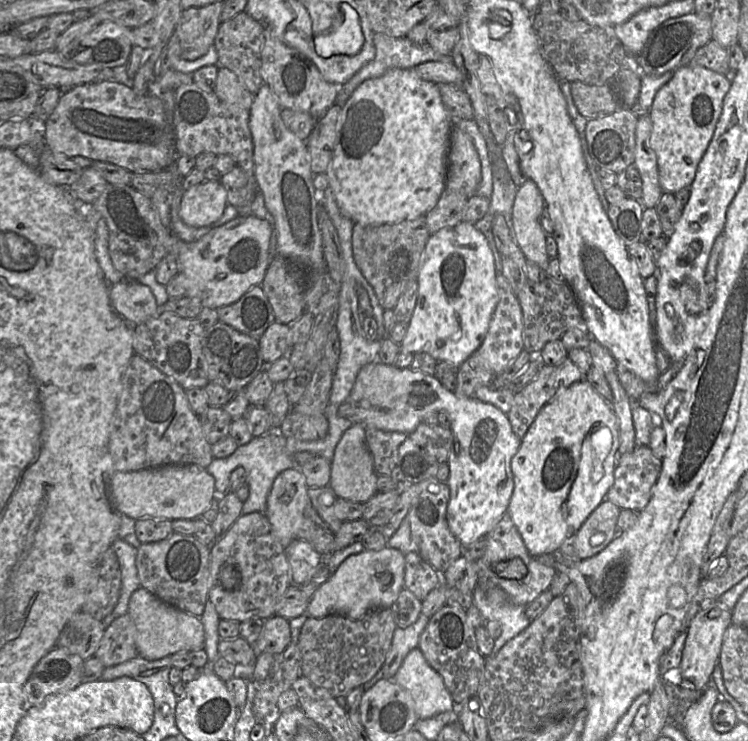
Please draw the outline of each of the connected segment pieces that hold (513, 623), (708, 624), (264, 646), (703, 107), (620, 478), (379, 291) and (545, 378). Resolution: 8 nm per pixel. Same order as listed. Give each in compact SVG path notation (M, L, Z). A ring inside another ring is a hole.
M478 585L473 592L473 603L485 621L496 620L502 625L502 634L495 640L492 653L488 657L494 657L508 641L523 632L531 623L525 614L526 606L505 604L493 607L483 588Z
M719 599L706 601L702 604L687 629L682 660L675 674L677 677L692 683L699 691L703 692L709 685L714 668L718 664L725 632L732 623L731 613L732 611Z
M273 615L264 621L258 639L251 646L257 657L262 653L282 654L290 643L289 620Z
M685 65L676 69L673 77L657 91L649 109L652 122L649 143L656 155L663 193L675 194L692 184L730 87L731 82L723 74L699 65Z
M636 445L631 452L618 455L614 482L605 498L620 509L643 510L649 502L661 466L662 460L653 454L649 446Z
M426 216L394 224L354 223L352 248L356 265L373 287L384 310L393 310L403 292L418 280L423 252L430 236Z
M568 357L558 365L542 364L535 378L514 394L506 414L514 433L522 439L538 412L557 391L581 379L580 369Z

